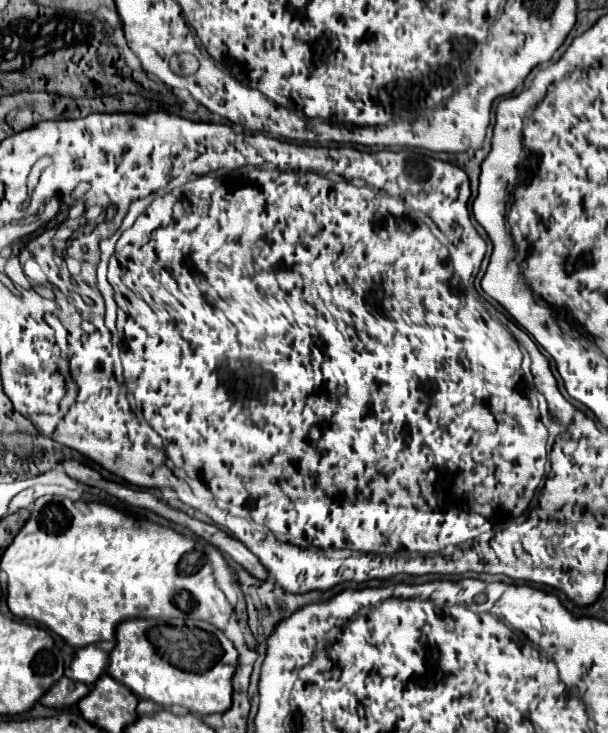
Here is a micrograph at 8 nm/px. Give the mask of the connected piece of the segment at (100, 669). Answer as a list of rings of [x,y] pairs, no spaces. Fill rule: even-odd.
[[[88,645],[76,651],[72,665],[66,669],[66,675],[72,677],[74,681],[94,685],[104,673],[106,665],[108,665],[108,653],[104,653],[96,645]],[[84,679],[90,679],[90,681],[84,681]]]

